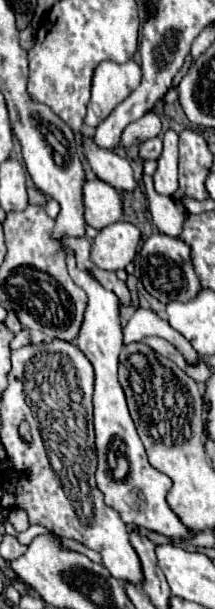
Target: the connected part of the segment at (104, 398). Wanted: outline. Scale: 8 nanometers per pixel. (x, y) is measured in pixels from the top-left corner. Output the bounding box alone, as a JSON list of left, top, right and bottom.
[68,250,198,542]

